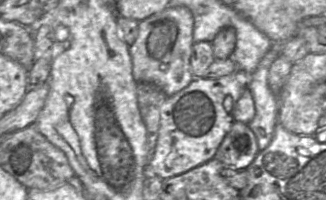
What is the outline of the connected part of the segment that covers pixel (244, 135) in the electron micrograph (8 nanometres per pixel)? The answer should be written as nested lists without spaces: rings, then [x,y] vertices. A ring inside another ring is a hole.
[[[234,121],[214,158],[224,166],[246,169],[259,151],[256,136],[250,127],[243,122]]]

